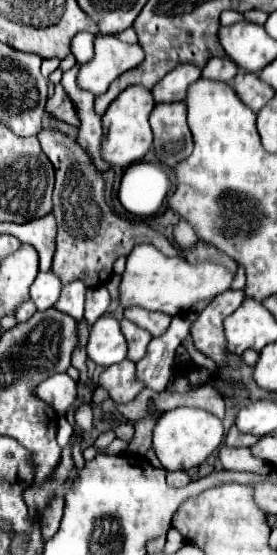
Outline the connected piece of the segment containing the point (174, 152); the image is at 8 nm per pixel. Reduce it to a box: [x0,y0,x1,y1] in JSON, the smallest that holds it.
[150,103,192,167]

